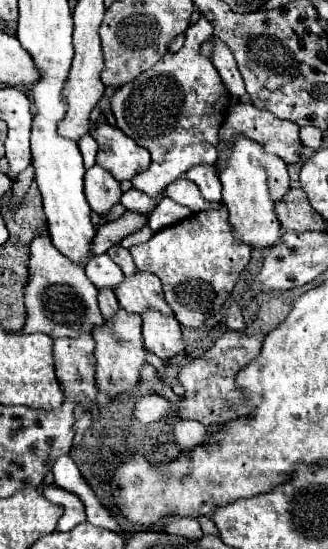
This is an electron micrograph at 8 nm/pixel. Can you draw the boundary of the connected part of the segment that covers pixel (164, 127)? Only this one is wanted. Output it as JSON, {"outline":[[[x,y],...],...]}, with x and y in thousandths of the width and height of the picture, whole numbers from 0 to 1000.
{"outline":[[[613,31],[564,56],[564,82],[540,97],[503,97],[466,126],[430,133],[412,148],[363,158],[338,184],[357,231],[418,264],[460,279],[448,311],[399,326],[405,344],[485,362],[503,341],[558,319],[582,301],[655,297],[662,279],[643,271],[668,257],[668,231],[686,220],[680,191],[698,184],[662,126],[613,97],[613,78],[649,67],[643,42]]]}

